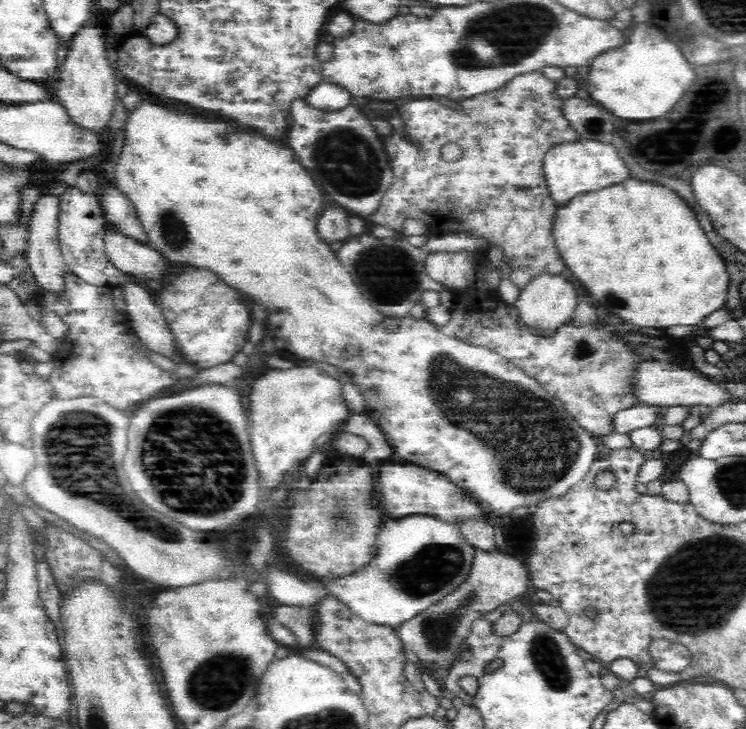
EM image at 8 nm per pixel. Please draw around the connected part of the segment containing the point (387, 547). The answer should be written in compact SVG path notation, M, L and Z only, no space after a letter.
M429 516L404 517L400 520L391 518L379 534L378 545L378 554L370 564L364 566L352 577L346 577L344 580L328 585L327 590L369 623L392 625L393 627L414 618L416 614L436 604L452 590L456 590L469 576L476 554L476 549L468 544L468 539L458 525Z

